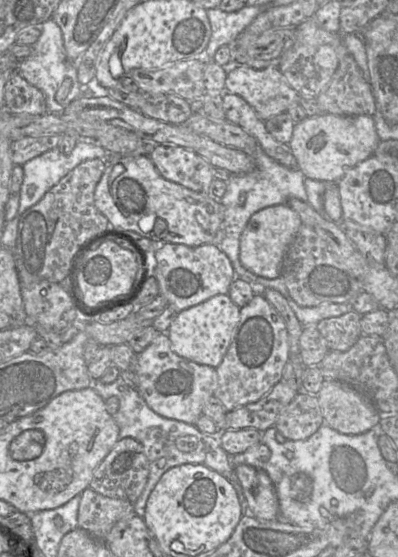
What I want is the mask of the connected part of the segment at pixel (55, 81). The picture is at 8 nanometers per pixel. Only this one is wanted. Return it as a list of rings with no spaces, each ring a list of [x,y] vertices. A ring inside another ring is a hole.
[[[49,19],[42,23],[42,31],[36,43],[31,45],[32,53],[21,61],[18,73],[31,85],[39,89],[45,96],[47,113],[62,113],[70,103],[81,98],[82,85],[78,81],[76,64],[71,63],[66,56],[63,35],[59,25]],[[65,80],[71,81],[70,90],[62,103],[57,103],[55,96]]]

